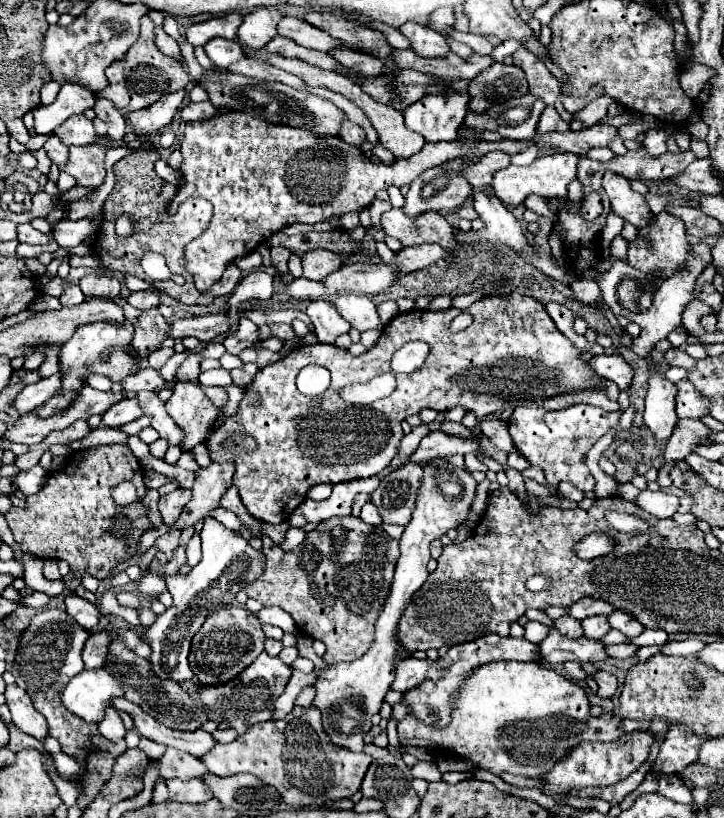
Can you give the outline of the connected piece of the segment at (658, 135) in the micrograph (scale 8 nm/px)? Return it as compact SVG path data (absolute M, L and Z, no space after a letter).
M663 127L649 129L649 131L647 131L645 147L647 147L647 153L649 153L651 157L655 157L655 155L663 155L663 153L667 151L667 145L665 145L665 131L663 131Z

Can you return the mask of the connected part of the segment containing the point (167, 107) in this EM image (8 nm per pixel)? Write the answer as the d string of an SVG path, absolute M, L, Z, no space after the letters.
M185 91L163 95L163 99L159 99L151 107L129 113L129 127L143 135L161 133L163 127L167 127L173 121L177 109L181 107L183 97L185 97Z

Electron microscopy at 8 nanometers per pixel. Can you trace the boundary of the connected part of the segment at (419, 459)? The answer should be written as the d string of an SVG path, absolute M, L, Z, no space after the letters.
M433 431L421 439L421 445L415 449L415 453L407 461L419 465L433 457L449 457L455 453L467 455L467 453L475 453L477 449L479 449L479 443L473 439L459 439L443 431Z

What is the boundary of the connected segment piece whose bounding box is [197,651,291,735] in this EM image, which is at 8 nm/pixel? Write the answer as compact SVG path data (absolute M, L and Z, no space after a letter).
M263 651L245 671L241 671L235 679L231 679L231 683L221 683L219 687L199 685L197 689L199 689L201 703L209 711L219 713L225 727L235 729L237 735L245 735L253 725L271 721L275 711L275 701L285 691L289 677L291 677L291 667L287 667L279 657L269 657Z

